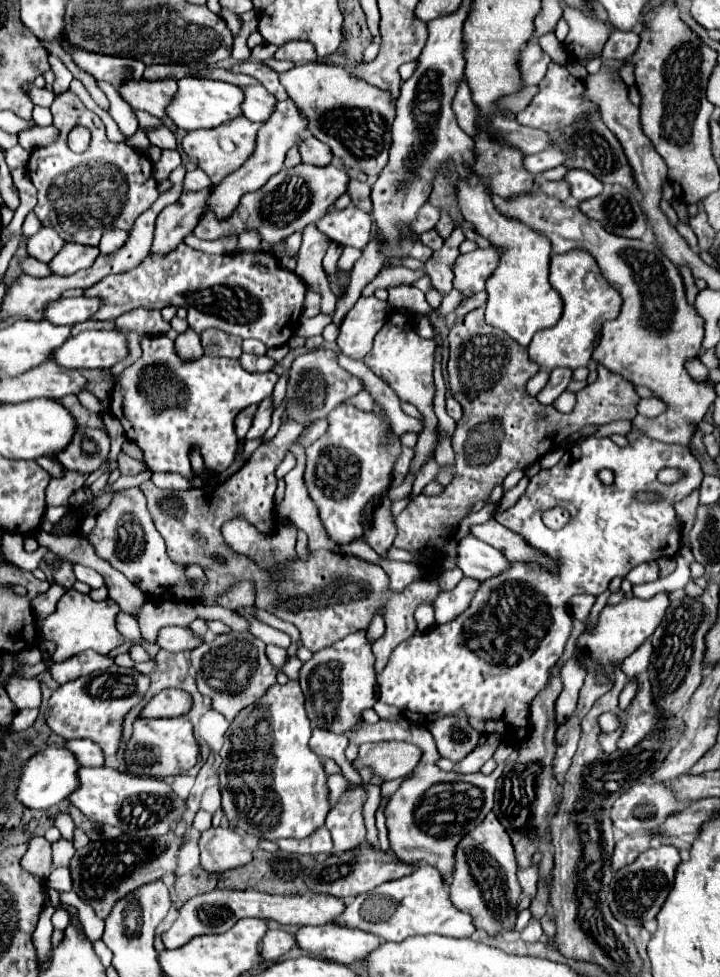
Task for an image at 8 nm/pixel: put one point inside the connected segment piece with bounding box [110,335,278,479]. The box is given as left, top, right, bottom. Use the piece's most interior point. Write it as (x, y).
(165, 404)

